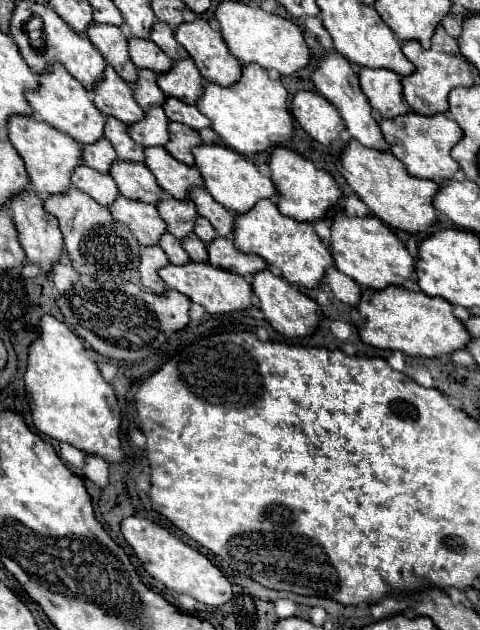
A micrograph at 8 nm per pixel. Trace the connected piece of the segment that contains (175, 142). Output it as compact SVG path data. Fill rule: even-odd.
M168 122L168 134L170 134L170 140L166 142L164 150L174 156L176 160L188 164L188 166L194 166L194 156L190 154L190 146L198 146L202 144L200 142L200 136L194 128L186 126L186 124L178 124L178 122Z

